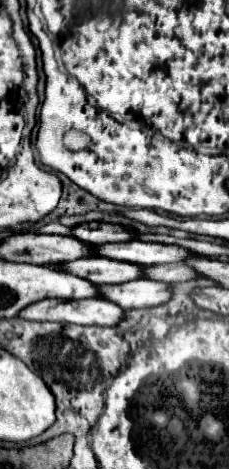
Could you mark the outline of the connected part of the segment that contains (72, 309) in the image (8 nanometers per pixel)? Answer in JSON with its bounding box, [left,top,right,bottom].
[19,298,123,326]

